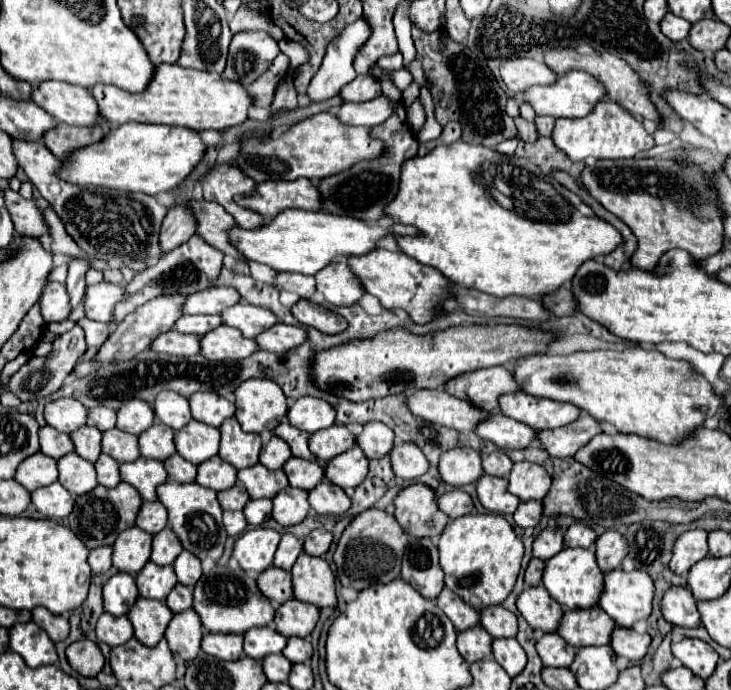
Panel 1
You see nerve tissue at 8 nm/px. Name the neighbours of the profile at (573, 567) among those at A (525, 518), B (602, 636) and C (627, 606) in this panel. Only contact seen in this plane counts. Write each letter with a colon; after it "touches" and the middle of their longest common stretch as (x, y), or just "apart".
A: apart
B: touches (579, 608)
C: touches (601, 591)

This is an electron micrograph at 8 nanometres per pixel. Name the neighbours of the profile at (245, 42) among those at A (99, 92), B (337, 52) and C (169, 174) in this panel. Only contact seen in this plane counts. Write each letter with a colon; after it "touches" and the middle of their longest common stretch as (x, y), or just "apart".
A: touches (233, 80)
B: apart
C: apart

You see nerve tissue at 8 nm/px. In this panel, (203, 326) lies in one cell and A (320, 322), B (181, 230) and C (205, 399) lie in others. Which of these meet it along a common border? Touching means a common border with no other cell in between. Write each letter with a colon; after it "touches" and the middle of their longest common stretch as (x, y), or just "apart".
A: apart
B: apart
C: apart

